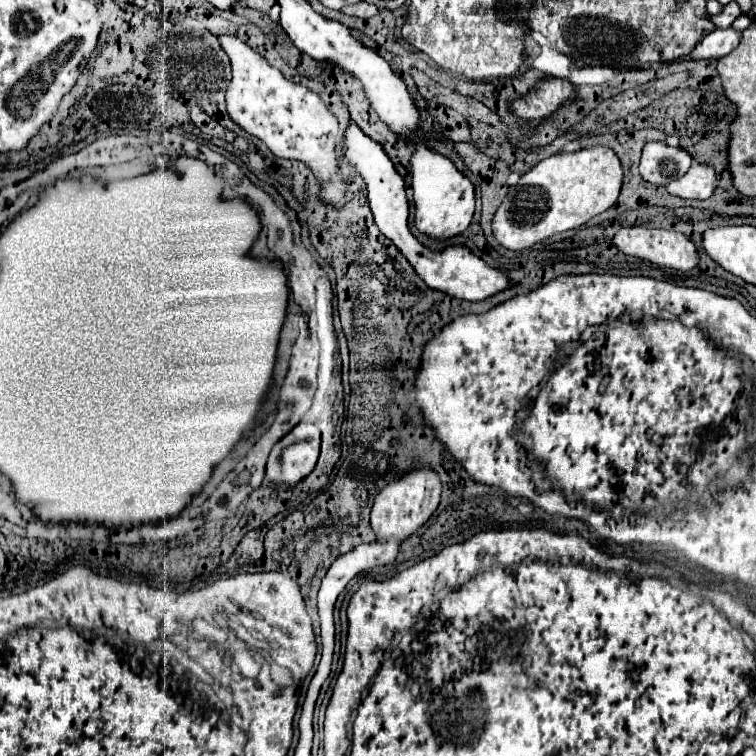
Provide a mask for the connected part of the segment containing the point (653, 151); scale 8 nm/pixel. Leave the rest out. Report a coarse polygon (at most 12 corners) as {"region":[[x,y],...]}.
{"region":[[646,143],[640,175],[668,185],[690,169],[684,149]]}

